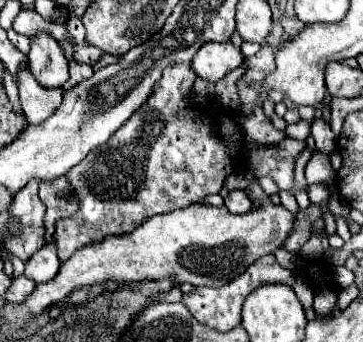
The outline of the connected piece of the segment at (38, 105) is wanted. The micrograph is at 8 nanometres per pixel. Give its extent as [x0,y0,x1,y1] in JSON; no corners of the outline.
[18,66,62,124]

